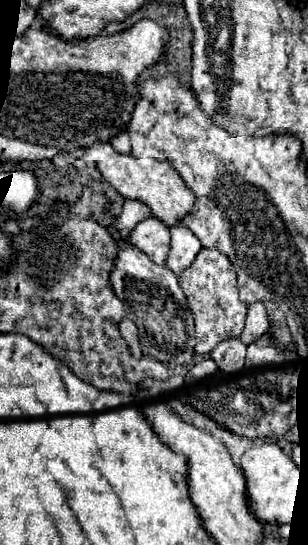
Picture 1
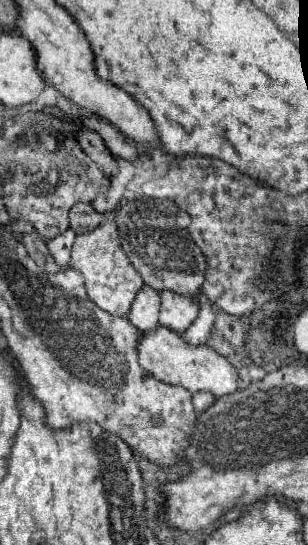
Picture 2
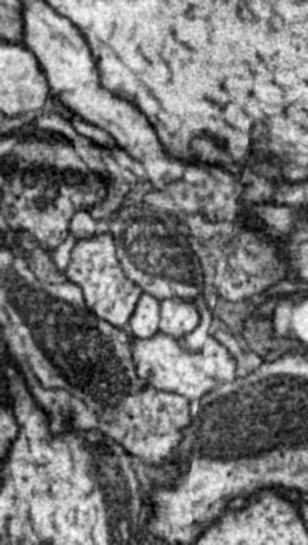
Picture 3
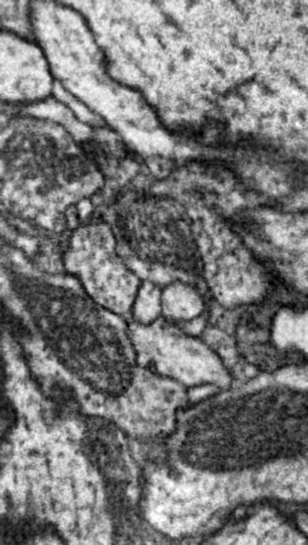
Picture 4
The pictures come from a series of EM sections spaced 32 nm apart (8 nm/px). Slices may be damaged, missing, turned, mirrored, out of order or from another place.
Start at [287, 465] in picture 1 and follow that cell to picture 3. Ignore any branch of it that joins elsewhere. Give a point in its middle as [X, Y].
[11, 80]

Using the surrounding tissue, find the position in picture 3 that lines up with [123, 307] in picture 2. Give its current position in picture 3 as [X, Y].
[122, 318]

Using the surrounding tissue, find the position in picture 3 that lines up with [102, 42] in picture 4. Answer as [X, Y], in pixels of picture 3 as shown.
[101, 53]

